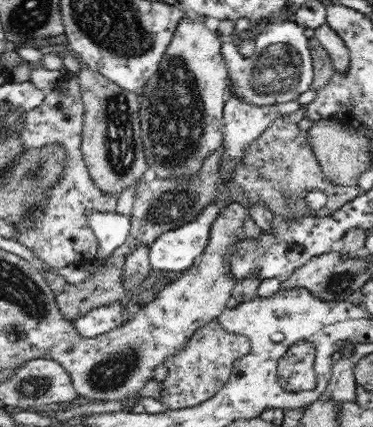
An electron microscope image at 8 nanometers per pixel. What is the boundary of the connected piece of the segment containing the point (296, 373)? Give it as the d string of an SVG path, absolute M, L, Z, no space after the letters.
M298 342L283 355L277 367L277 381L286 390L314 390L315 349L311 343Z

